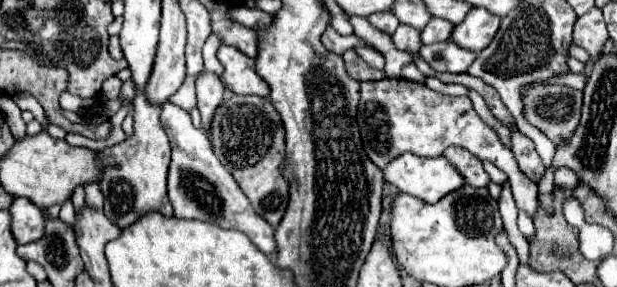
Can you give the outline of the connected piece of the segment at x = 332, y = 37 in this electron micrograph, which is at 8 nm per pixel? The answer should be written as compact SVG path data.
M327 26L327 30L323 32L321 42L327 46L327 50L331 50L331 52L335 52L335 54L343 54L343 52L349 50L349 48L369 46L363 38L359 38L359 36L355 36L355 34L351 34L351 36L341 36L341 34L337 34L331 26Z

